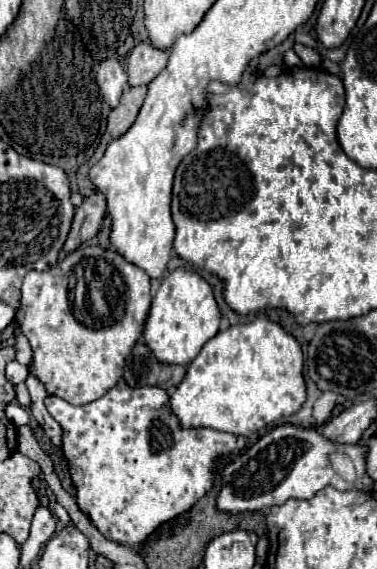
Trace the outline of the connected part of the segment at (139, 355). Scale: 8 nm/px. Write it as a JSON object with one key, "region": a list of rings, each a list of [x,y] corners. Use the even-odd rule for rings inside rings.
{"region":[[[138,341],[130,357],[126,359],[124,381],[134,387],[158,385],[172,395],[178,383],[182,381],[184,373],[186,373],[186,367],[182,365],[160,365],[150,353],[150,349],[142,341]]]}

